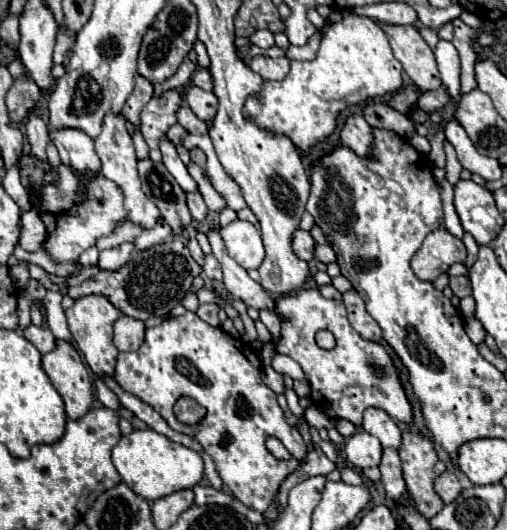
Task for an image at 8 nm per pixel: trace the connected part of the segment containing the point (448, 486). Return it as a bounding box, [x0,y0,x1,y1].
[435,471,463,503]

